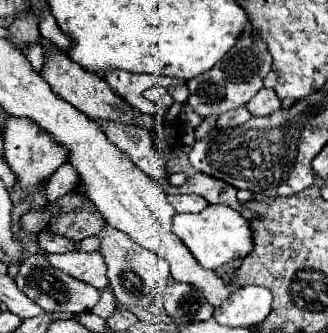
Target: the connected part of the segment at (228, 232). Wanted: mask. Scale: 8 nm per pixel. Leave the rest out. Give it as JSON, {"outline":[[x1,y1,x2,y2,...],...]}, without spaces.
{"outline":[[210,204,198,214,176,214,172,218,172,232,184,242,190,254,206,268,214,270,230,260,244,260,244,256,254,248,252,228,250,224,230,206,224,204]]}

